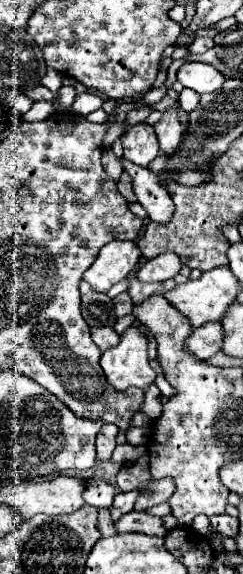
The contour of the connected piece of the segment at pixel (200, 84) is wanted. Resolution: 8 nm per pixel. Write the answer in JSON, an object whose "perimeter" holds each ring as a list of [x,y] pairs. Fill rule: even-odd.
{"perimeter":[[[186,63],[178,69],[178,81],[196,93],[214,93],[226,81],[220,71],[206,63]]]}

